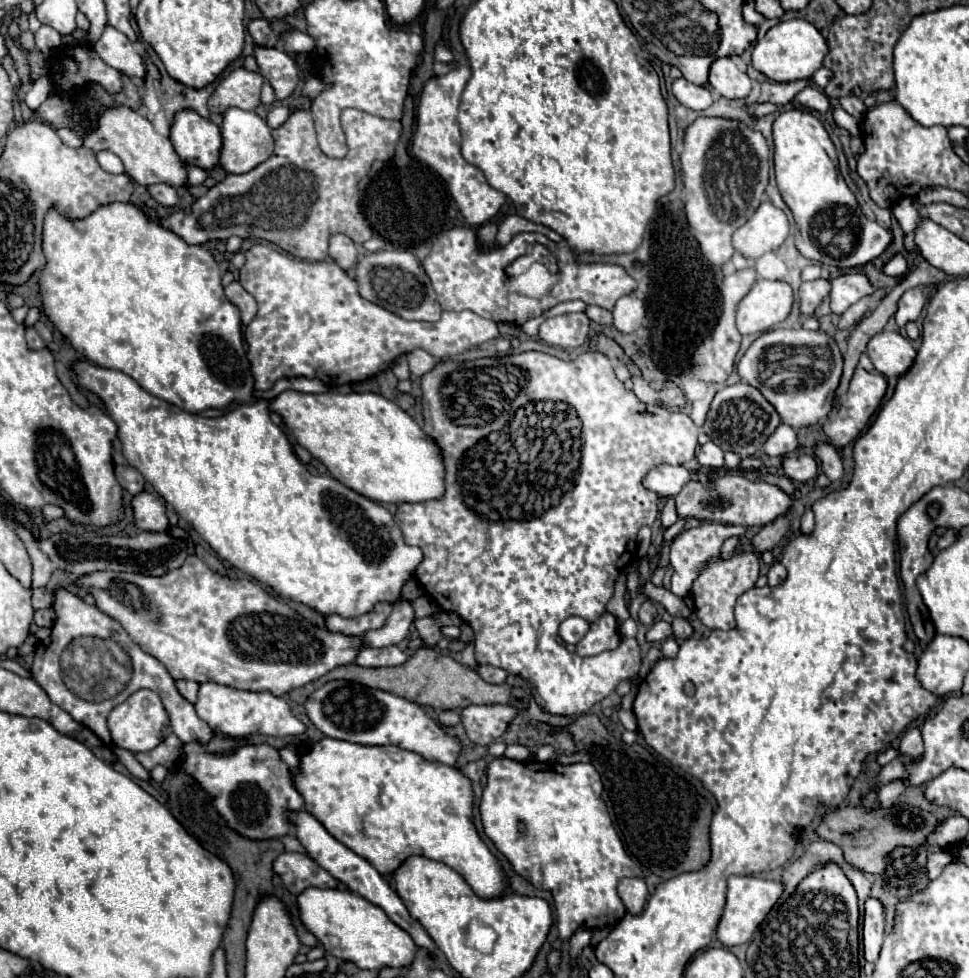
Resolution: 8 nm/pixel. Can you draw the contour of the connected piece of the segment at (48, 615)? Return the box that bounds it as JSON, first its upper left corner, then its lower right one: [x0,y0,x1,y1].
[34,608,56,626]

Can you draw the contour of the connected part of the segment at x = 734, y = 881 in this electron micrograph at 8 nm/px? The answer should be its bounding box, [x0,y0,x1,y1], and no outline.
[716,876,784,948]

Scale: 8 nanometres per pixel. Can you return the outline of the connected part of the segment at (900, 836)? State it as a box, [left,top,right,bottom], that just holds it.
[816,804,940,874]

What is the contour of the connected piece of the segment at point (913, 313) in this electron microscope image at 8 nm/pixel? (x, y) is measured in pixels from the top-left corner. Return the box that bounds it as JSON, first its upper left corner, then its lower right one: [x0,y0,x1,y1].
[896,286,930,328]

